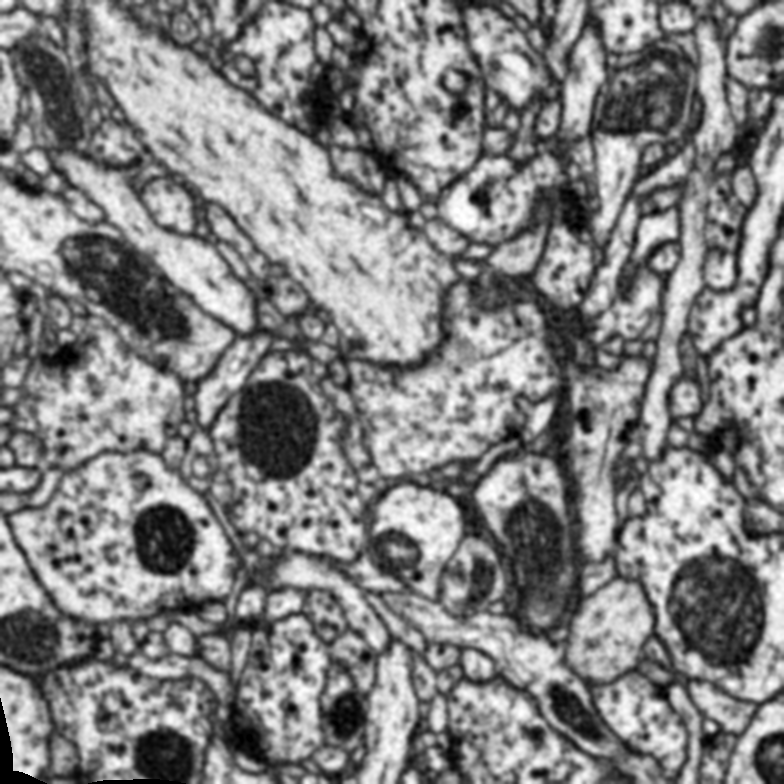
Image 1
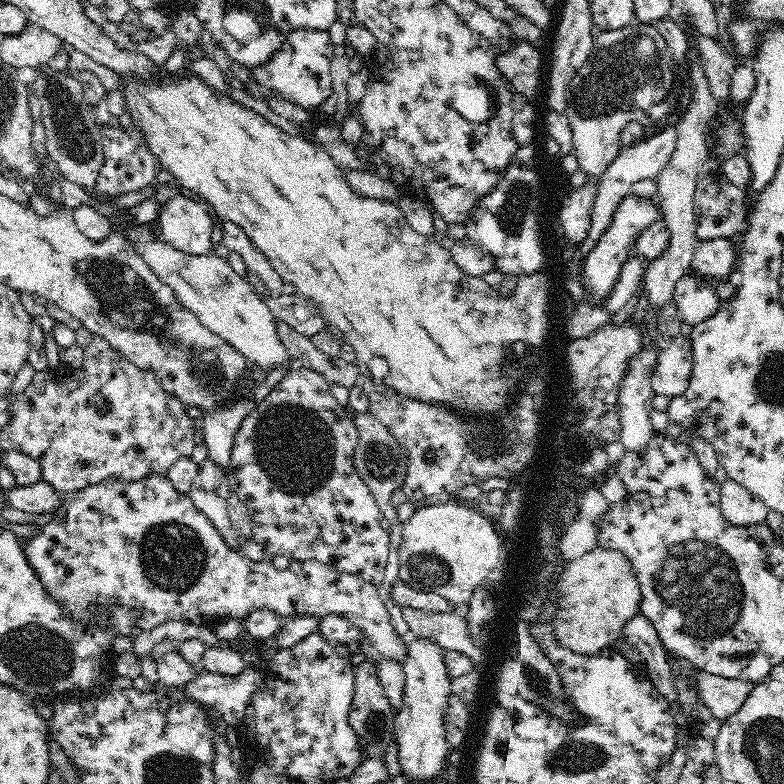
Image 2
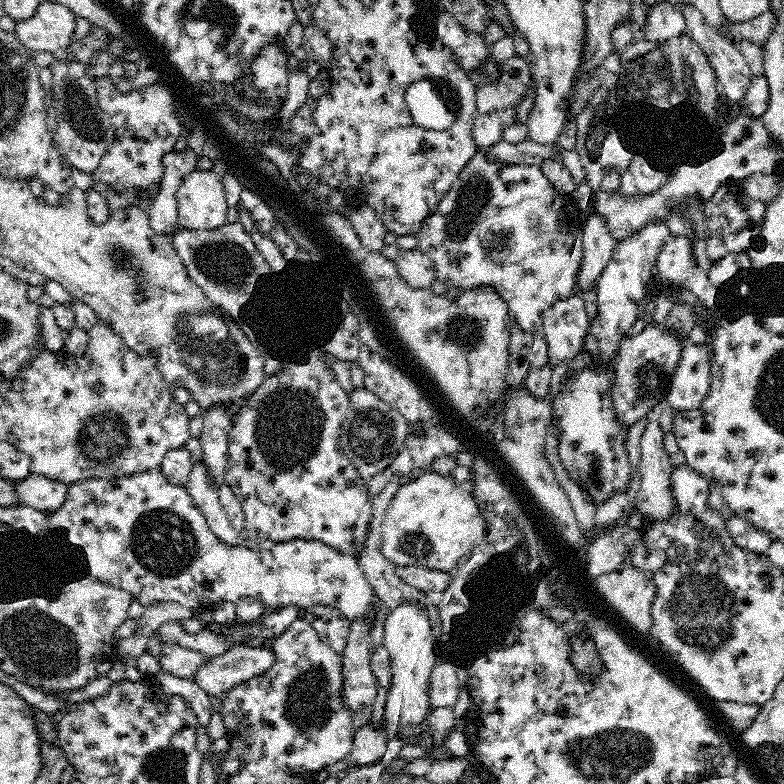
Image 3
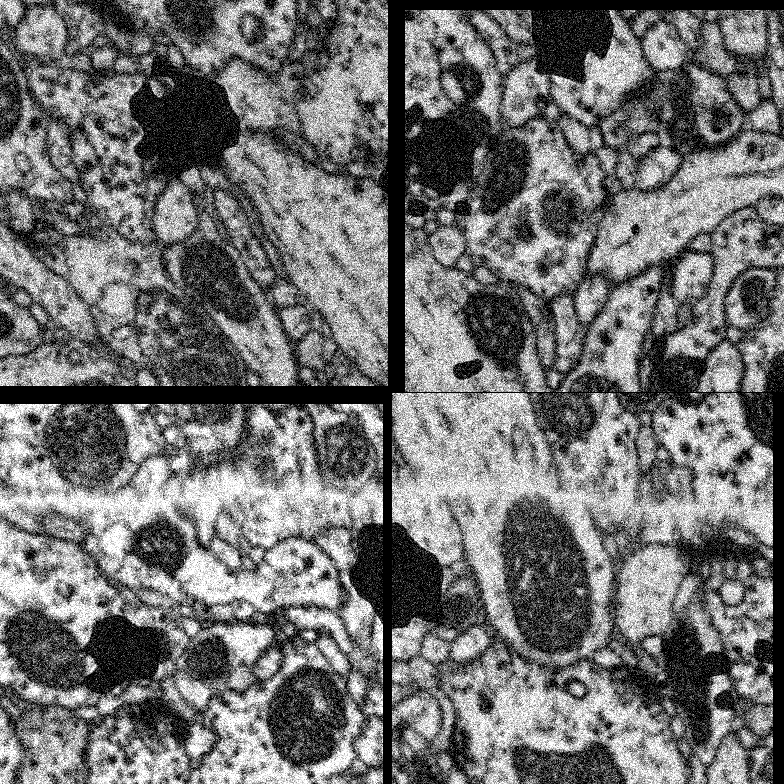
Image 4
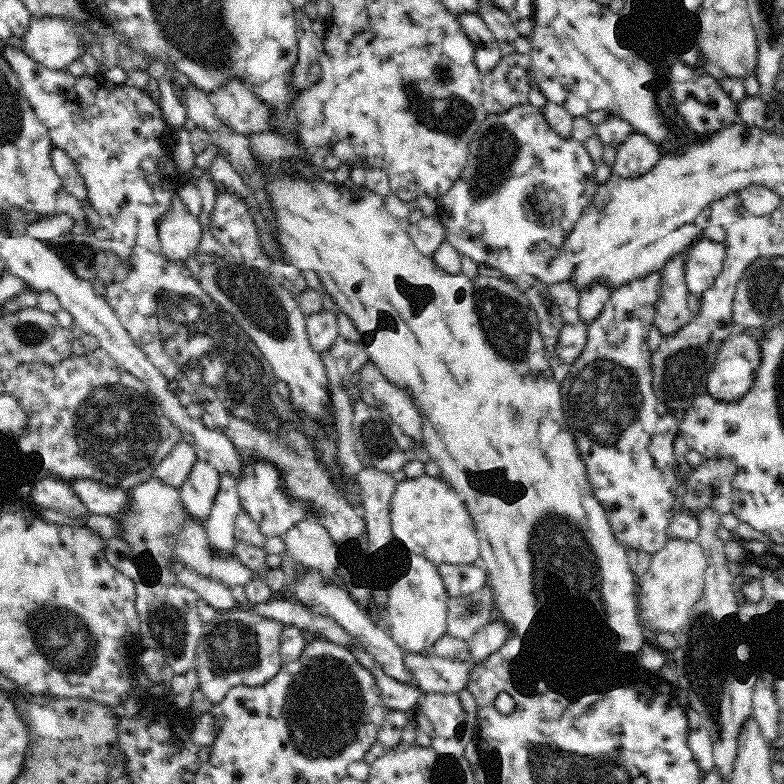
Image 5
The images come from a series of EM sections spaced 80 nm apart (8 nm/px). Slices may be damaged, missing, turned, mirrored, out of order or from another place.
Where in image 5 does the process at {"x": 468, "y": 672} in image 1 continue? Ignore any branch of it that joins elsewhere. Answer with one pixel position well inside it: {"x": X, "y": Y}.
{"x": 486, "y": 643}

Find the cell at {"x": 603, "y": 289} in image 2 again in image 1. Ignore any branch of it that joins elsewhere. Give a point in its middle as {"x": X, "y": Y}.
{"x": 655, "y": 229}

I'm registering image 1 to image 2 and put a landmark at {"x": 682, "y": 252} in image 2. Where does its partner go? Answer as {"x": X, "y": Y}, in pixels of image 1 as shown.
{"x": 697, "y": 271}

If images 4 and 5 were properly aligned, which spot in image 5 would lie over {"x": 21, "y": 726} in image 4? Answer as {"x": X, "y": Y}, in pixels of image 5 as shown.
{"x": 36, "y": 715}

